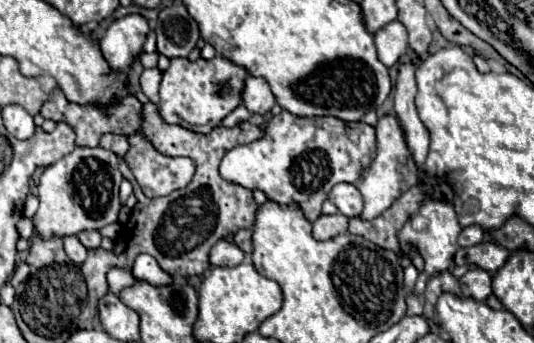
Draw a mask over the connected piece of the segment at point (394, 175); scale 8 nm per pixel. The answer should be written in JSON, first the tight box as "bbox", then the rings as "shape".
{"bbox":[358,115,420,219],"shape":[[[384,115],[378,119],[376,125],[376,139],[378,139],[378,151],[376,157],[370,165],[370,169],[366,171],[366,175],[362,177],[358,191],[364,197],[364,211],[362,211],[362,219],[374,219],[378,217],[382,211],[386,211],[404,191],[408,191],[412,185],[416,185],[420,181],[420,167],[416,165],[408,145],[406,145],[406,137],[400,125],[400,119],[396,115]]]}

